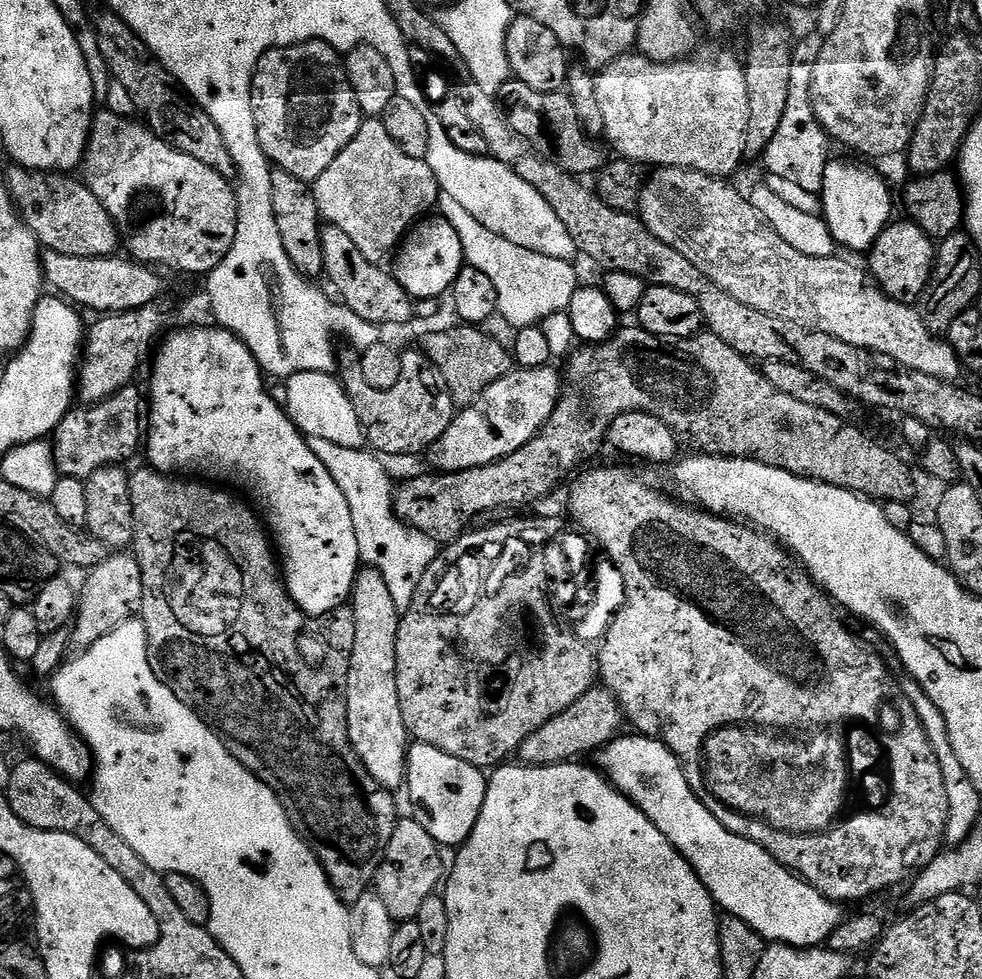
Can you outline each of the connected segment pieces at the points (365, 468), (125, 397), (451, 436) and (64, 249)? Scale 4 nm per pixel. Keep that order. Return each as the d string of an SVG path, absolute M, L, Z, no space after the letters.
M307 437L310 450L318 454L322 466L330 470L330 478L338 482L346 502L350 502L350 518L354 518L354 534L358 534L360 559L369 568L377 568L386 578L386 586L394 597L394 606L402 613L414 602L418 586L436 561L437 541L416 528L411 528L396 515L394 483L384 469L385 461L377 453L364 448L346 449L323 438Z
M136 386L123 388L101 404L73 407L62 418L50 445L56 471L60 476L87 480L94 470L123 465L146 440L146 421L150 404Z
M552 366L526 369L517 367L487 388L473 404L461 407L446 434L430 449L437 473L451 474L484 468L522 450L546 426L560 401L562 376Z
M12 166L9 169L8 173L3 173L2 178L6 182L8 193L12 196L12 203L16 205L21 220L47 251L74 258L106 258L117 255L121 251L122 241L114 218L110 218L106 206L102 206L102 202L94 198L94 194L83 179L72 174L42 172L35 168Z

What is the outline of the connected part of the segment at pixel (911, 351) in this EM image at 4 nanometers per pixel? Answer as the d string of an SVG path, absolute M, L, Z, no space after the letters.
M657 167L653 176L643 181L640 190L640 221L666 246L678 250L682 258L687 258L714 286L726 290L730 298L738 298L742 306L762 310L774 318L794 322L813 332L830 334L850 342L850 346L865 348L867 352L886 354L918 374L930 374L930 378L959 381L962 365L958 354L948 345L947 339L931 333L919 311L911 303L890 298L863 267L839 260L839 255L830 257L807 257L784 242L751 205L749 197L738 189L731 188L727 179L716 179L690 169Z

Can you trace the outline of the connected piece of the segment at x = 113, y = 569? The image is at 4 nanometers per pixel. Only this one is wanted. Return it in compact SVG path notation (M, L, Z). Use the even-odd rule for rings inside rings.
M110 554L98 566L87 569L84 585L78 588L78 603L74 623L70 628L70 644L83 650L110 634L122 622L133 619L139 613L144 597L144 583L140 564L132 554Z

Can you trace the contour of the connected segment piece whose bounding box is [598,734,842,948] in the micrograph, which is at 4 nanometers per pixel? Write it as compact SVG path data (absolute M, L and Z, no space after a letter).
M621 734L600 749L599 771L607 776L608 781L623 796L634 801L642 810L642 814L646 814L646 818L650 818L650 822L654 822L654 826L658 826L658 830L662 830L668 841L684 855L686 862L690 862L690 866L712 895L717 909L746 922L746 926L753 928L765 942L788 944L792 948L818 948L827 942L830 934L834 934L841 922L841 905L818 894L814 886L810 886L801 876L779 864L769 852L762 850L762 846L758 846L753 840L747 840L726 830L726 826L722 826L722 822L718 822L718 818L710 814L709 805L694 794L693 784L686 782L680 759L672 753L671 747L663 739L631 735Z

